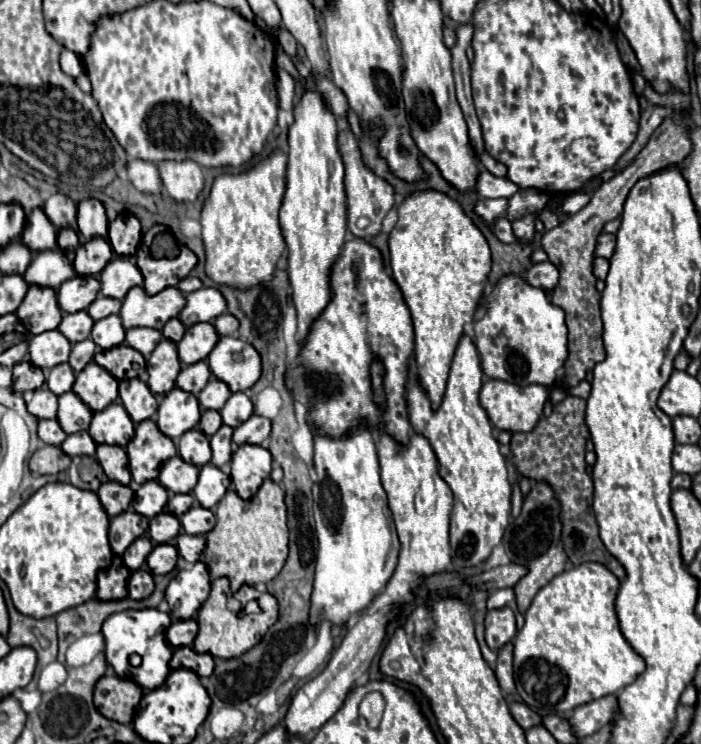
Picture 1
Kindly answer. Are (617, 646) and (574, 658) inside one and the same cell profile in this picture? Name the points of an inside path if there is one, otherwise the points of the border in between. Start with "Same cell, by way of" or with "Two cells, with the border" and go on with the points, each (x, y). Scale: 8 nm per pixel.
Same cell, by way of (615, 640)

